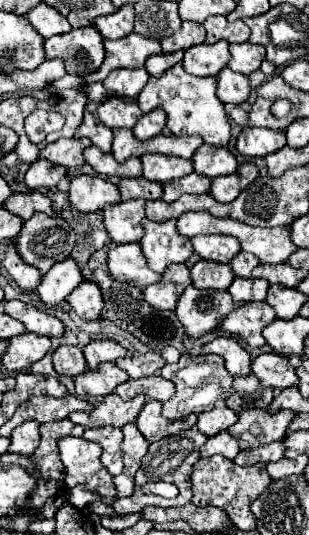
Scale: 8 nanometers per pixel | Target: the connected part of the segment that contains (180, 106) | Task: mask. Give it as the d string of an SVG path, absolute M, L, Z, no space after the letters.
M181 64L169 68L161 78L149 78L141 94L137 96L137 104L143 112L151 112L155 108L163 108L167 112L167 126L175 136L181 134L197 134L211 146L227 146L229 144L229 116L225 112L223 102L215 96L217 78L197 78L185 72Z

